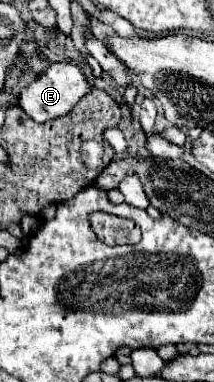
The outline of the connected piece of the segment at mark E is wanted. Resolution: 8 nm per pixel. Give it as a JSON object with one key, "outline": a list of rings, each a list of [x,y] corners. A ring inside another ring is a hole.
{"outline":[[[53,63],[47,71],[43,71],[39,77],[35,77],[27,87],[21,89],[19,95],[19,107],[37,123],[45,123],[57,117],[67,115],[75,103],[91,89],[81,69],[73,63]]]}

